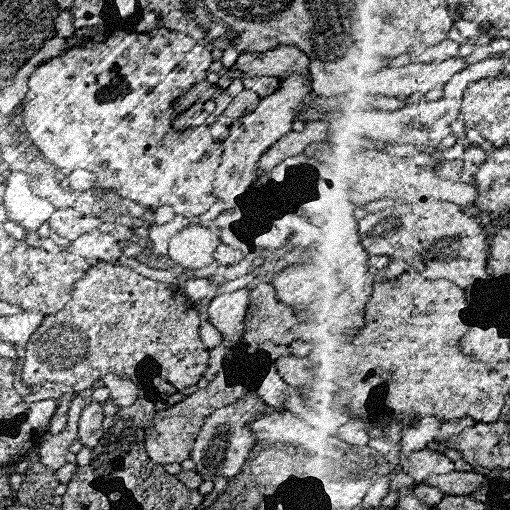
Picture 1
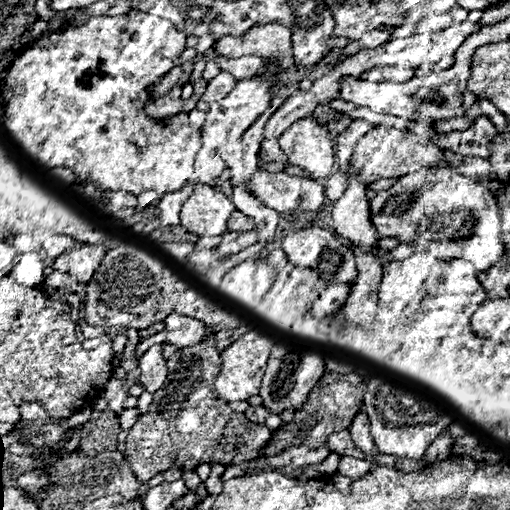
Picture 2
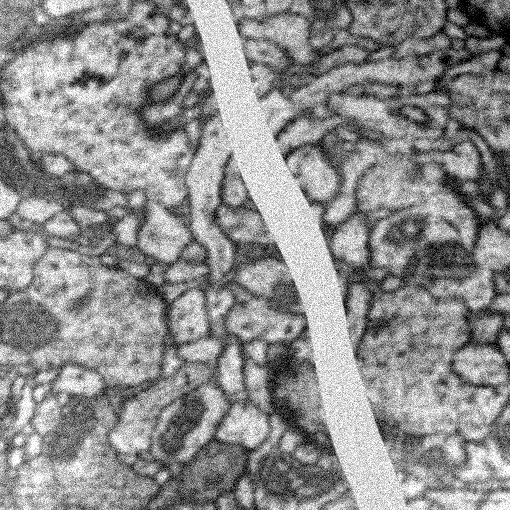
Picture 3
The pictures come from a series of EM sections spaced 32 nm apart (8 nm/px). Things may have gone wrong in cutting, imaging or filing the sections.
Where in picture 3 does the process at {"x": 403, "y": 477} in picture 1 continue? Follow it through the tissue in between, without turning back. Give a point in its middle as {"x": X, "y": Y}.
{"x": 334, "y": 509}

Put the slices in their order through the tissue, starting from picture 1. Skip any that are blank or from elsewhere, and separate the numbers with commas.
1, 2, 3

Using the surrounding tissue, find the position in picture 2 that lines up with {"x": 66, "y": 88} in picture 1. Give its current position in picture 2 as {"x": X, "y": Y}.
{"x": 48, "y": 72}

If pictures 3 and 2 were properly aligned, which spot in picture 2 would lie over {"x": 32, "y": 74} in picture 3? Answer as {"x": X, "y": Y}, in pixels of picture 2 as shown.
{"x": 39, "y": 76}

